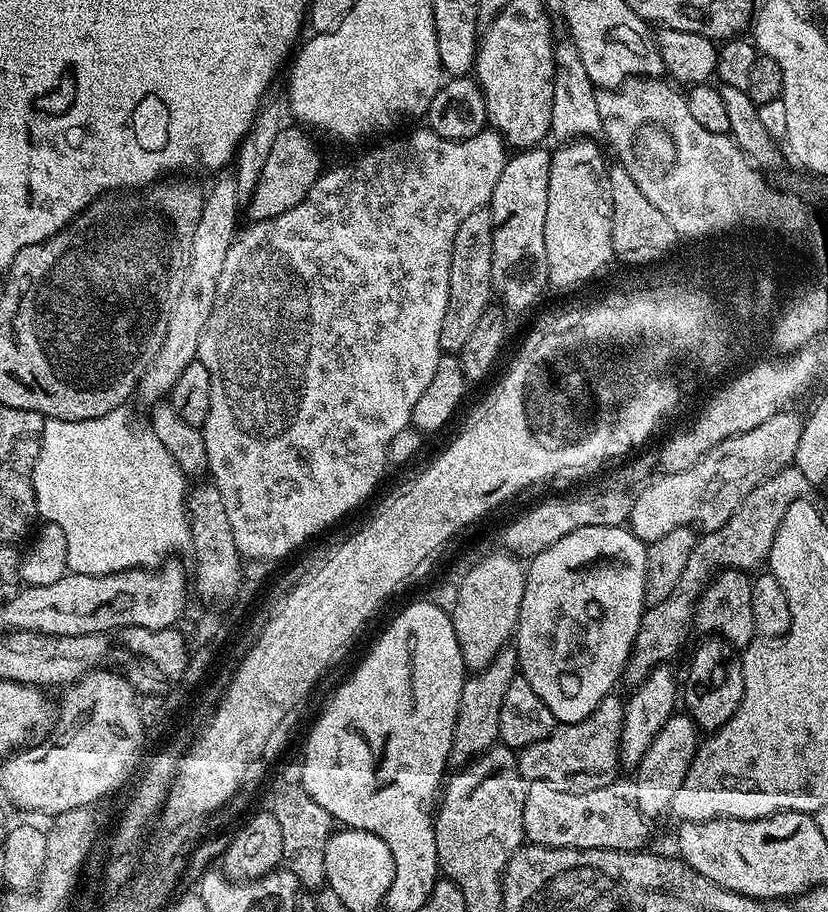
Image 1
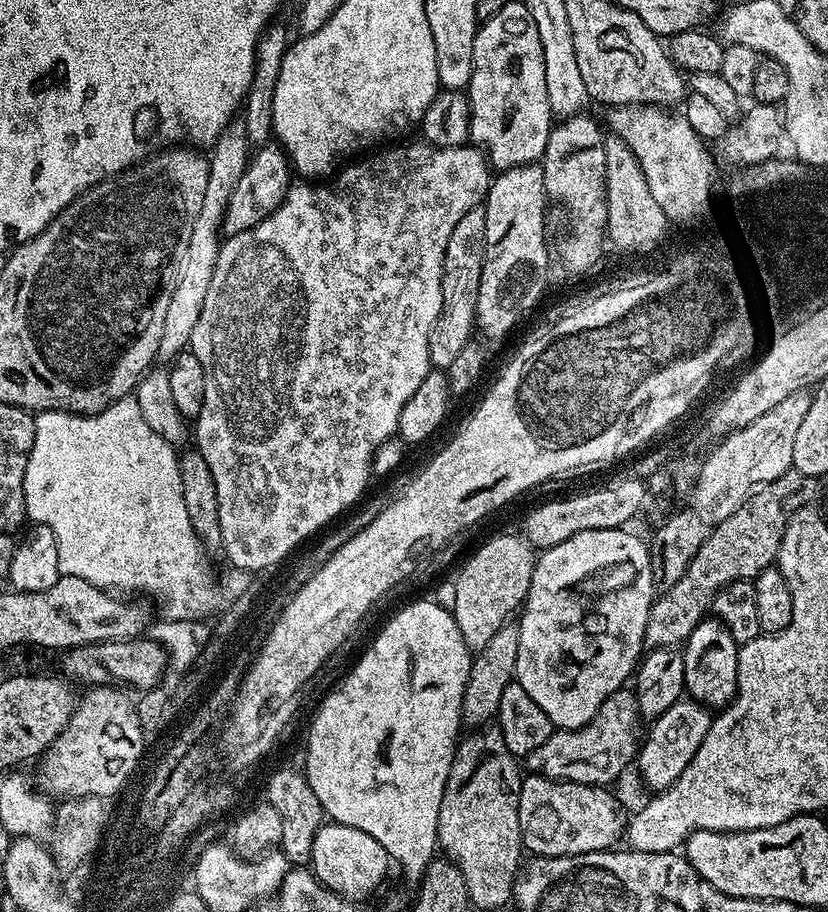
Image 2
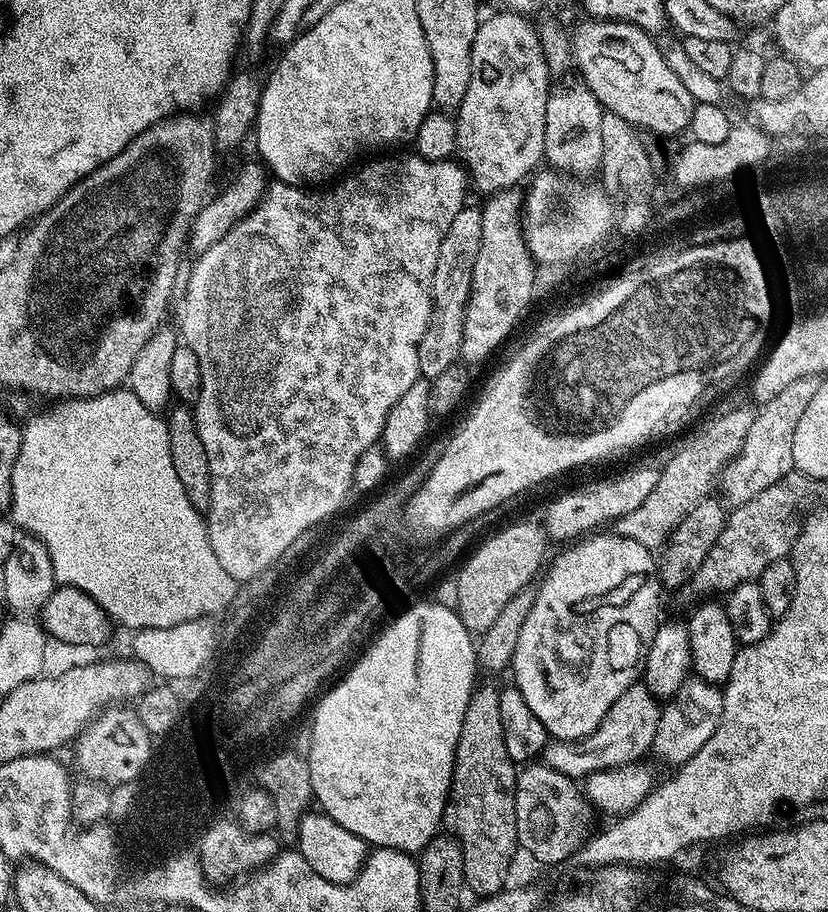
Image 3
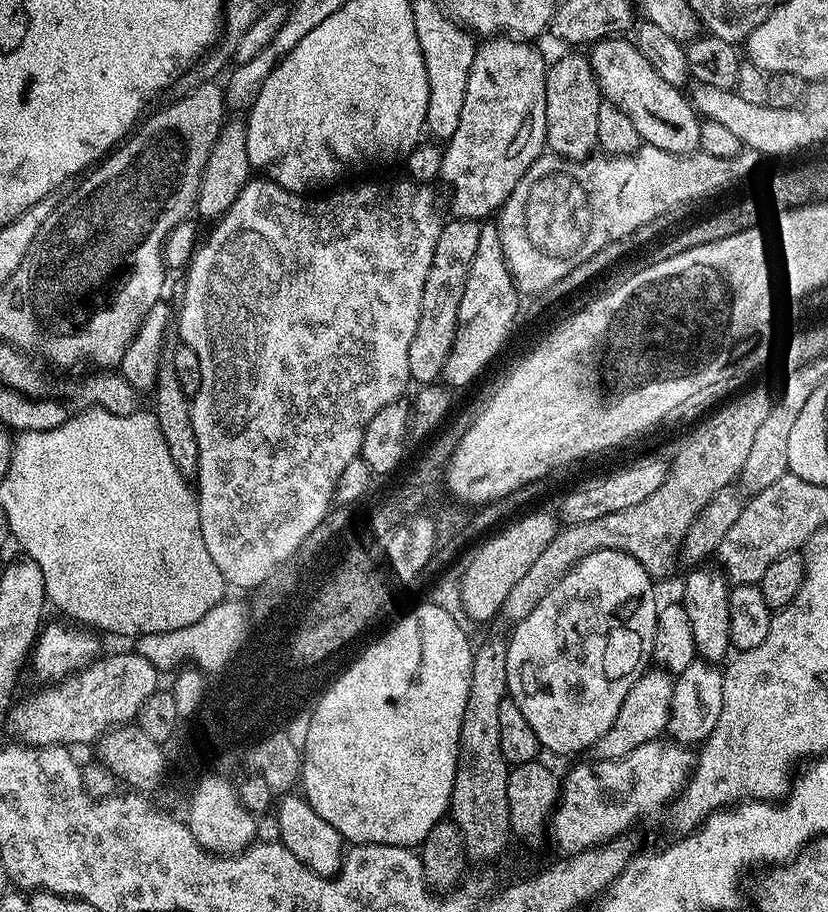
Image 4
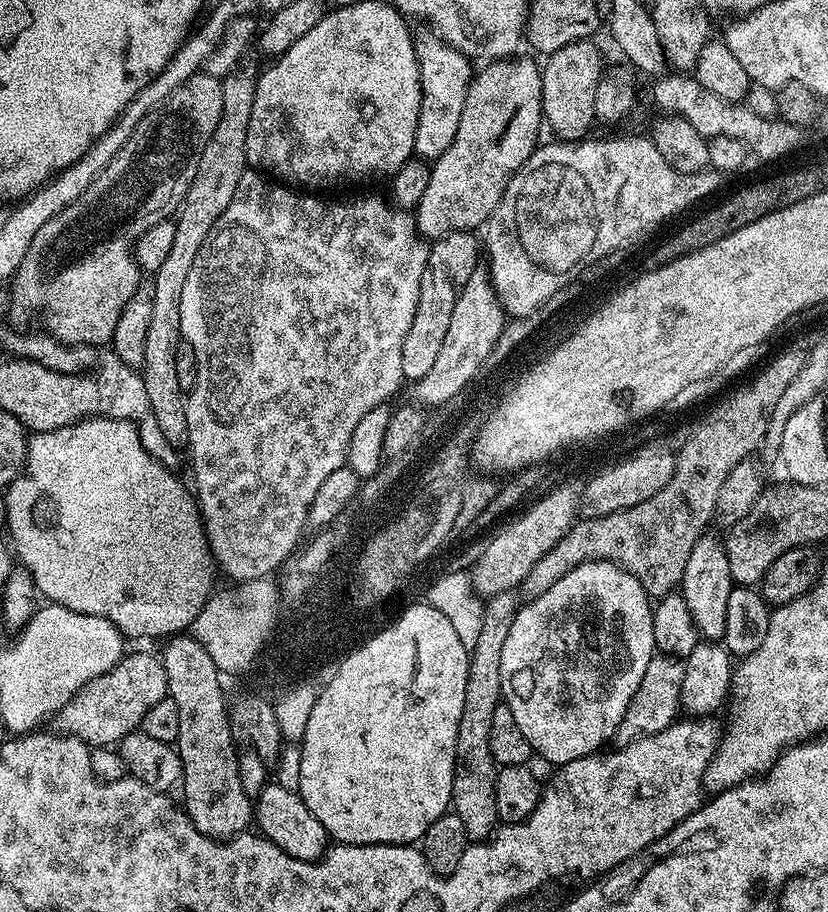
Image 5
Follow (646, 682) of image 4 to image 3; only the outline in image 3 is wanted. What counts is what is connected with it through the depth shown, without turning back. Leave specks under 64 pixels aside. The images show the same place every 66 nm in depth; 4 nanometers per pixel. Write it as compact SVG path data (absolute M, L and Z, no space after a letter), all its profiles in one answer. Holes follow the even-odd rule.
M635 682L618 697L618 702L614 702L610 710L606 710L606 718L602 718L594 734L581 740L552 740L544 748L542 762L558 770L558 774L586 778L595 772L643 761L644 755L652 752L661 707L661 701L653 697L644 683Z

